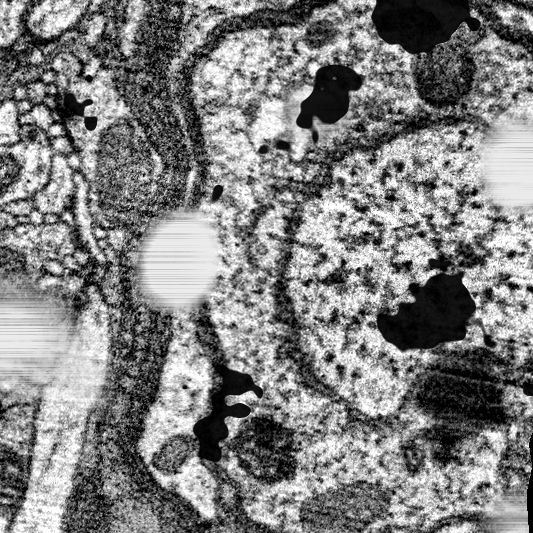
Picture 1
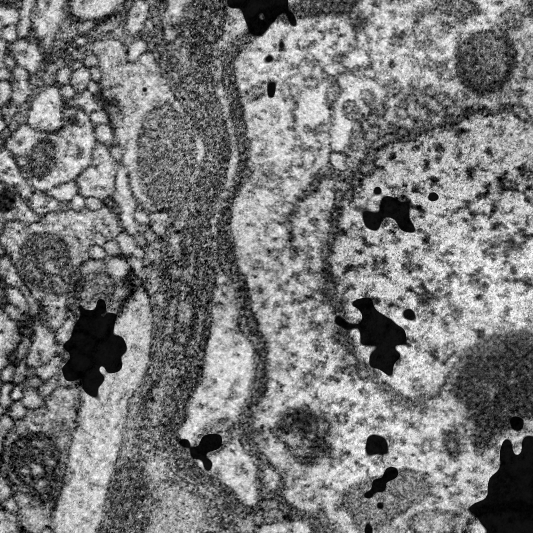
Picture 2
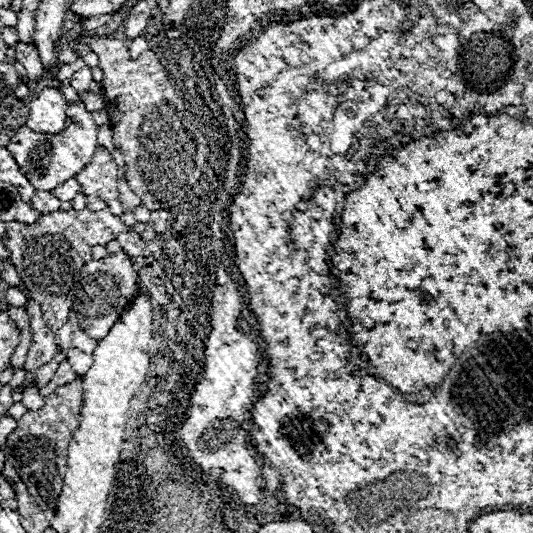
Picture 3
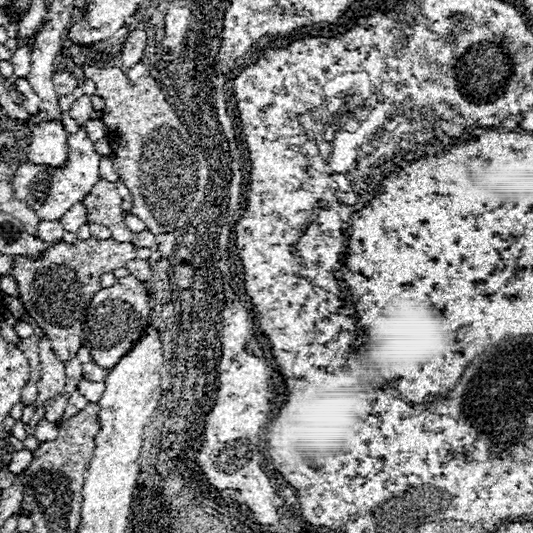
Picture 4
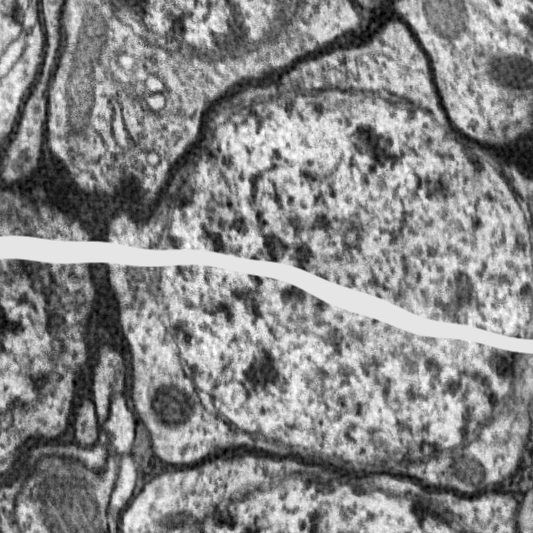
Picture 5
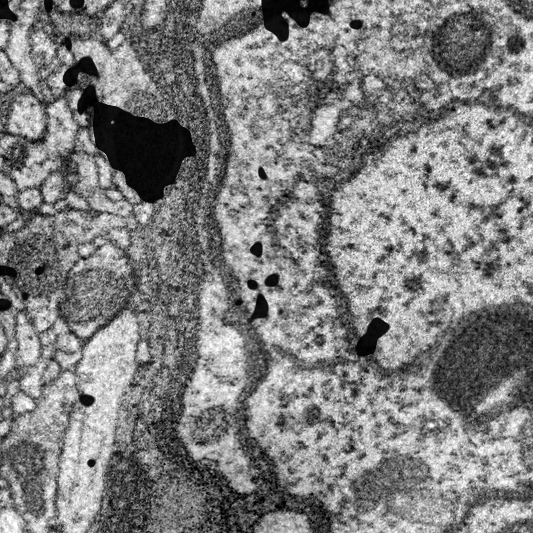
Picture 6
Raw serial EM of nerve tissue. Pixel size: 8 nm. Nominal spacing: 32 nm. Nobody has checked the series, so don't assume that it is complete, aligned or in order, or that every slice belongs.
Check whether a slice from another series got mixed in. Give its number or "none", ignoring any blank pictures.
5

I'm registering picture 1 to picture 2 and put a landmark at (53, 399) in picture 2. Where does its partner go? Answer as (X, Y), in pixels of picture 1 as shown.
(13, 414)

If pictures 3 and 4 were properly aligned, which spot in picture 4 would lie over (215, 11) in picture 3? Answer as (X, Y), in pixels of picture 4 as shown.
(210, 35)

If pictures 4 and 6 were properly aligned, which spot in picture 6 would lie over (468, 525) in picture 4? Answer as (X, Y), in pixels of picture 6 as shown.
(443, 497)

